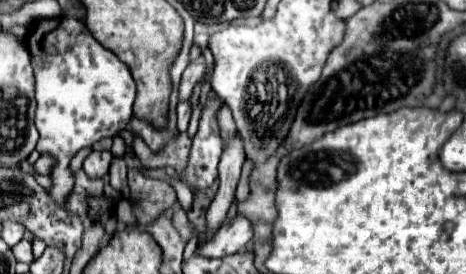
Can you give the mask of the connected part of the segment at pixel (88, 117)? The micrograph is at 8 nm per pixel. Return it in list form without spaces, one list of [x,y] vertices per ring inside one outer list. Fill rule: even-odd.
[[[72,17],[38,19],[32,23],[30,37],[28,44],[34,52],[32,67],[38,101],[36,127],[40,133],[36,151],[40,155],[54,157],[54,167],[50,171],[52,187],[48,189],[48,195],[58,205],[64,205],[74,189],[74,173],[68,169],[72,157],[80,149],[92,147],[96,141],[114,137],[118,131],[126,129],[132,119],[136,83],[128,65],[122,63],[110,49],[102,47],[90,35],[86,25]]]

